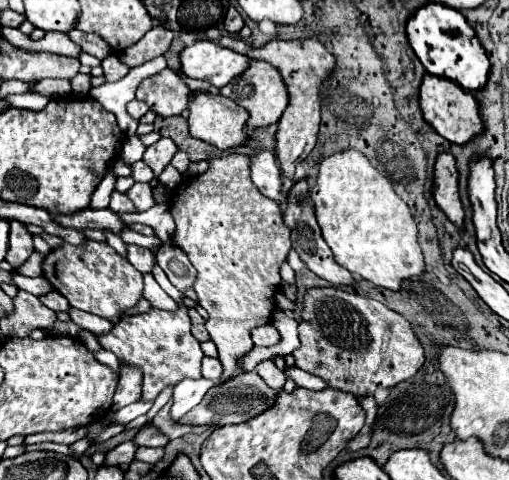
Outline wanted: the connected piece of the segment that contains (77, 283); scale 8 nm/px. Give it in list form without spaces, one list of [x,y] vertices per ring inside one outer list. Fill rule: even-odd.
[[[86,239],[82,245],[64,243],[58,249],[52,249],[42,261],[44,279],[64,295],[72,307],[94,313],[102,319],[118,319],[124,311],[132,309],[142,297],[142,273],[134,269],[128,259],[118,255],[106,241]]]

